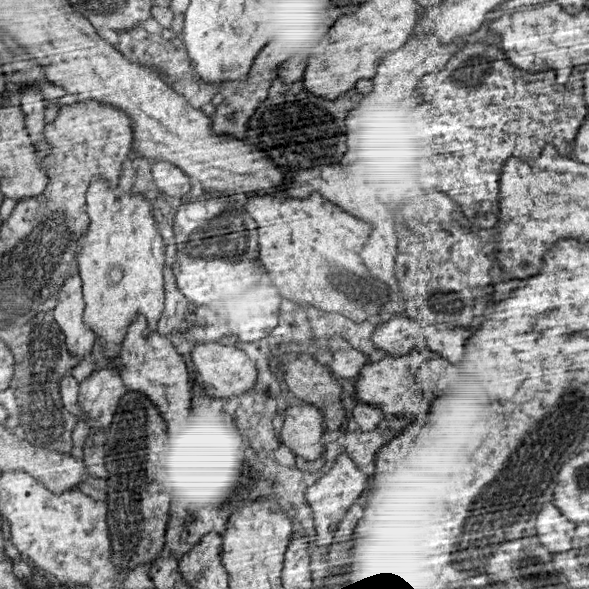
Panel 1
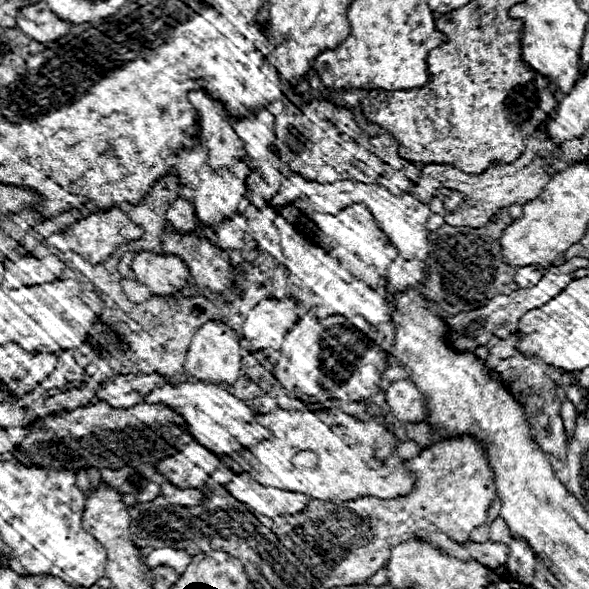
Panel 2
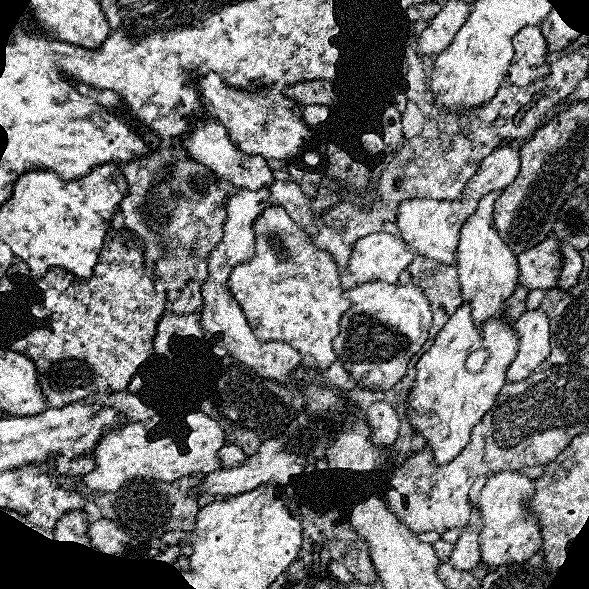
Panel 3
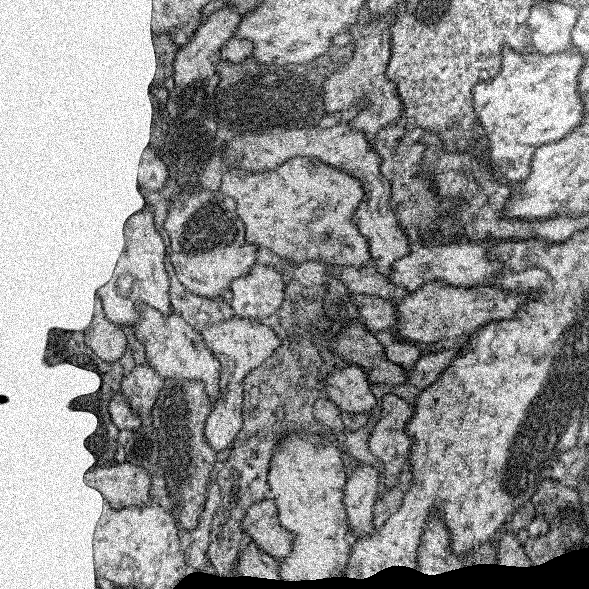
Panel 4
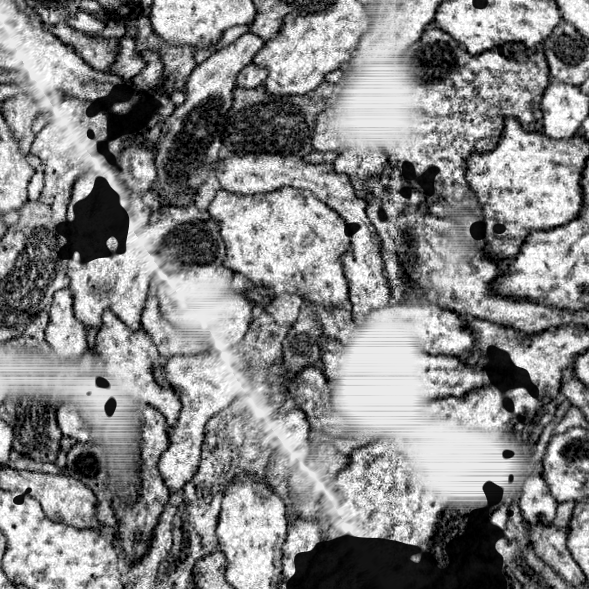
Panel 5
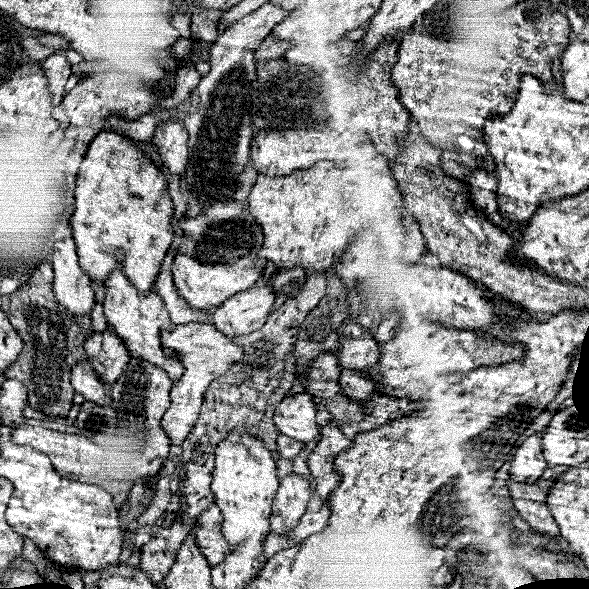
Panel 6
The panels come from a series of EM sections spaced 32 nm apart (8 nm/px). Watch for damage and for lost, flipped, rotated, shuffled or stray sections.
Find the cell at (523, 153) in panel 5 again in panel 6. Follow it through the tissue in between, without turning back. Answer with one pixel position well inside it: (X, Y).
(544, 147)

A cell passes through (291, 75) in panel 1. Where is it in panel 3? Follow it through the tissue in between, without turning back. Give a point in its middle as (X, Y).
(231, 455)

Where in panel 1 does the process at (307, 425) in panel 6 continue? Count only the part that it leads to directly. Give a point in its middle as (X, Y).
(302, 423)

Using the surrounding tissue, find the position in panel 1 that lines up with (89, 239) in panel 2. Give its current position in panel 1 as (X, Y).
(333, 502)

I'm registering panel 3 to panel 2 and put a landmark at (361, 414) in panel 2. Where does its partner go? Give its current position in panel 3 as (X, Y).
(412, 388)

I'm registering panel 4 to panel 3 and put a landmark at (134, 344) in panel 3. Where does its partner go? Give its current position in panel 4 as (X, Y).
(407, 69)

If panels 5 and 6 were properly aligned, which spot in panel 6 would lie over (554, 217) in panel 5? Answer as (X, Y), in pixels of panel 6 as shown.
(564, 185)

